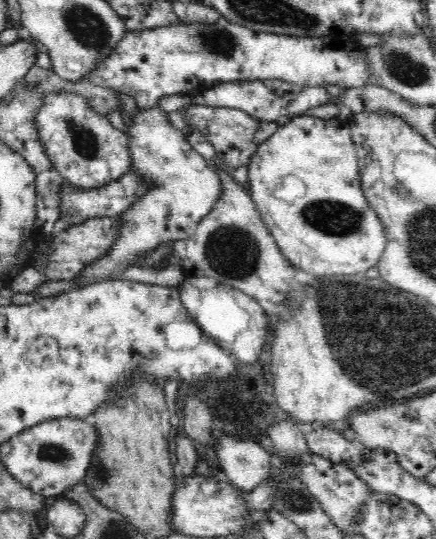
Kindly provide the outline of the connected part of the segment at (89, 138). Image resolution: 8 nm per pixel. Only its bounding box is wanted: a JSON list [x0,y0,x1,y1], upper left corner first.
[34,90,132,190]

